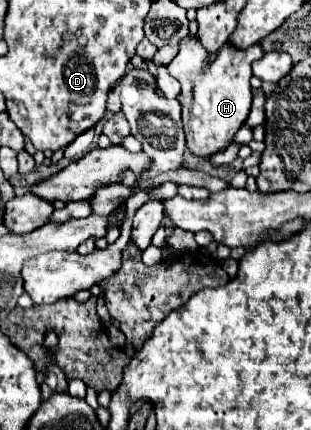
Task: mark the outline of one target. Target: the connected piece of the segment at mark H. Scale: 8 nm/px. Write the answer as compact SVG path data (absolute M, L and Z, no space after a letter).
M183 38L181 50L167 66L169 74L181 84L179 102L183 106L183 130L187 138L187 150L199 158L211 158L213 154L225 150L241 124L247 120L251 110L251 64L263 56L259 44L237 50L225 44L219 50L215 62L207 62L207 52L197 38Z

